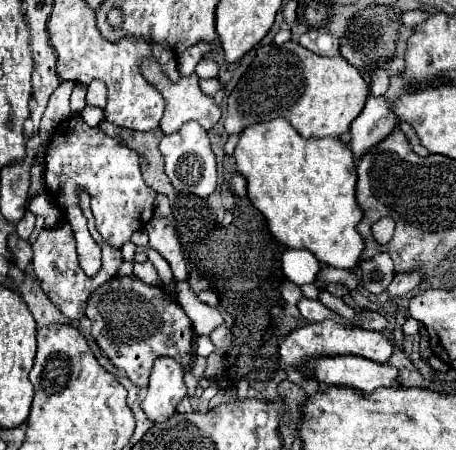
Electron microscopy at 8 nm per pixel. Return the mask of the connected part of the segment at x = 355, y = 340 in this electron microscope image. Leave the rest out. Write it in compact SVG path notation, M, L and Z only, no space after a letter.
M318 321L318 323L306 323L298 329L294 329L282 343L280 343L280 361L298 369L304 361L318 355L360 355L366 359L372 359L376 363L386 363L392 355L392 343L382 331L368 331L358 329L350 325L338 325L336 321Z

